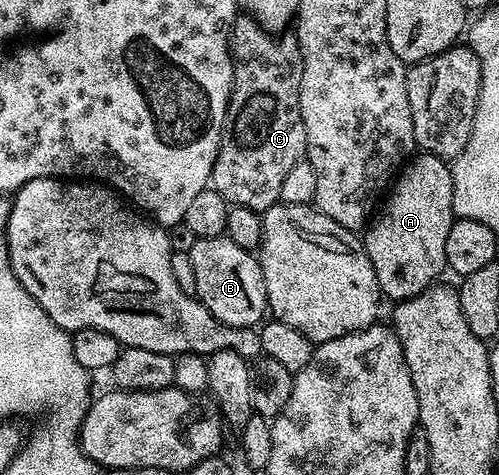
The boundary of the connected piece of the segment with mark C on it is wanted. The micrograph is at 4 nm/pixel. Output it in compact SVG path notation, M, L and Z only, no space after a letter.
M238 17L235 18L230 33L230 57L234 60L234 85L230 88L226 126L210 174L210 183L230 205L265 213L269 207L279 202L280 185L284 185L284 177L291 171L292 165L300 162L306 153L304 121L300 117L302 54L293 34L286 33L279 37L265 31L254 19Z

